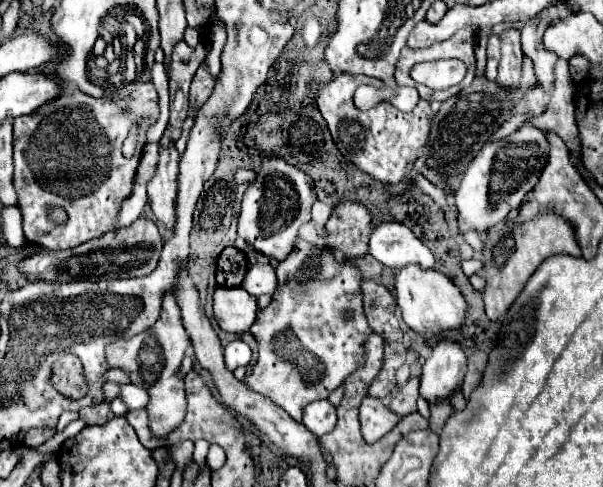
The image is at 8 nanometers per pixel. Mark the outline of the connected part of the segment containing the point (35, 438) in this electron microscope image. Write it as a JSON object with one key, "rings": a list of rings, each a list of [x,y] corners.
{"rings":[[[31,429],[27,433],[27,439],[25,439],[25,445],[27,447],[37,447],[41,443],[45,443],[47,439],[51,439],[55,435],[55,429]]]}

